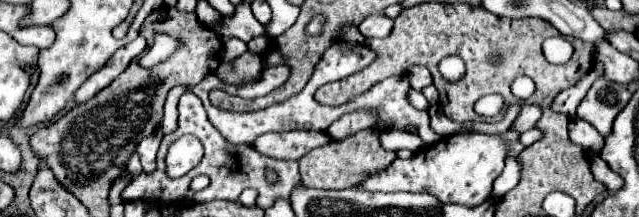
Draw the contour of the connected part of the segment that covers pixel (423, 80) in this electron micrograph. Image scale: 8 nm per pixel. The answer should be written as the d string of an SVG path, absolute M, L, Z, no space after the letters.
M411 66L409 70L409 80L411 80L411 86L421 92L423 88L427 88L431 84L431 72L423 66Z

